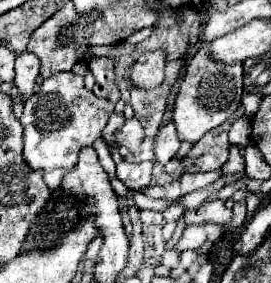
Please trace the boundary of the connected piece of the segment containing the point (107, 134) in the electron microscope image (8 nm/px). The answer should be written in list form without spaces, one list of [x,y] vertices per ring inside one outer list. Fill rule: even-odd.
[[[113,114],[113,116],[109,118],[109,122],[107,122],[107,126],[105,126],[105,132],[103,132],[103,138],[105,138],[105,142],[107,142],[109,146],[115,146],[115,142],[111,142],[111,134],[113,134],[123,122],[125,122],[125,116],[123,116],[123,114]]]

